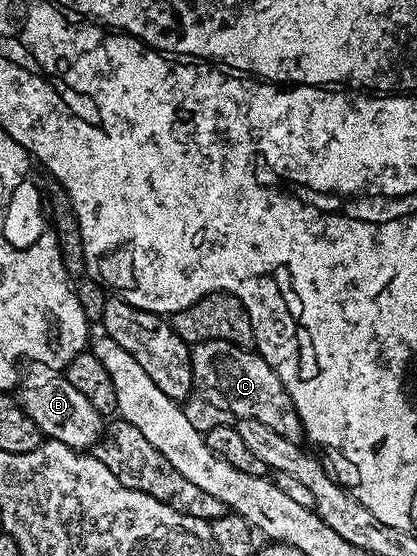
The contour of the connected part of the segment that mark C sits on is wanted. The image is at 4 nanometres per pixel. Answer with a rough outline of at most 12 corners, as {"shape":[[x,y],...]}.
{"shape":[[191,346],[192,384],[233,418],[299,442],[290,395],[259,353]]}

